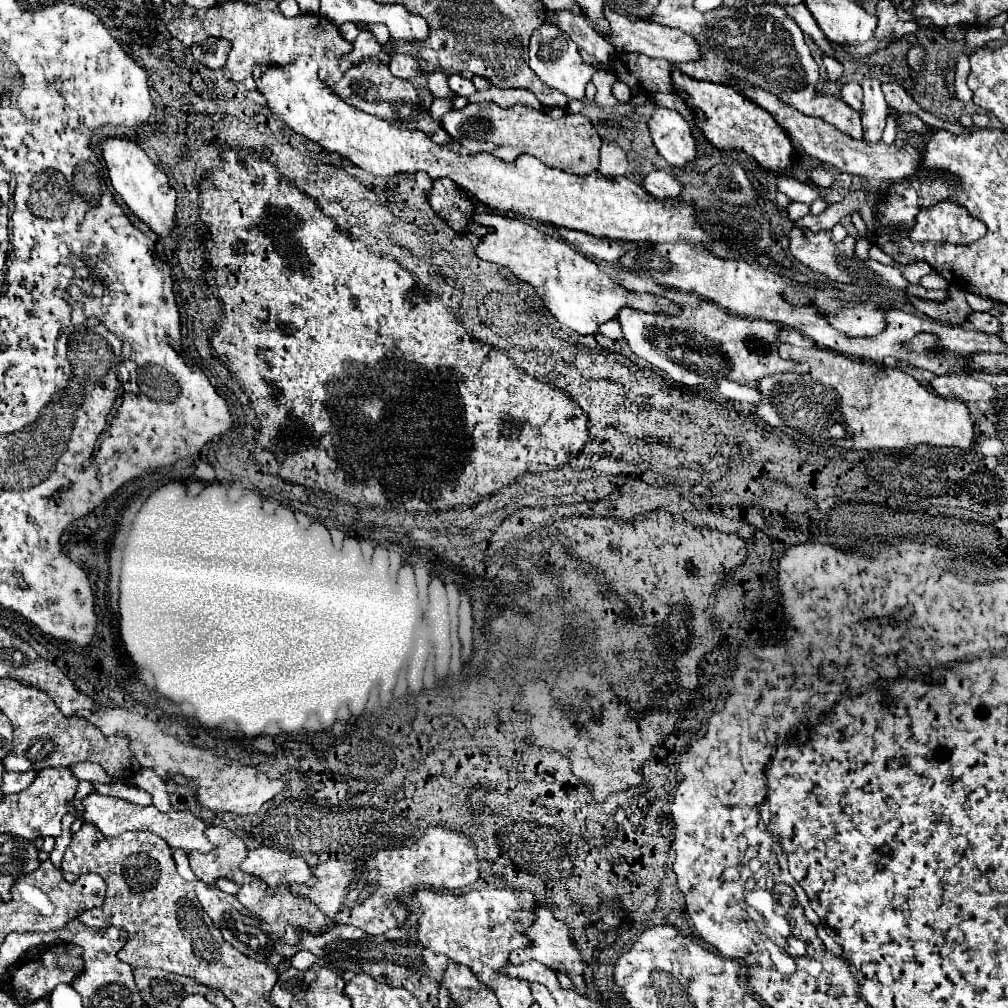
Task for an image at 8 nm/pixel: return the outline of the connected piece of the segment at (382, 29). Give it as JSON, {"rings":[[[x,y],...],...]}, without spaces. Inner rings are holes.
{"rings":[[[360,23],[360,27],[370,29],[372,35],[374,35],[374,39],[376,39],[380,45],[384,45],[384,43],[390,39],[390,33],[388,33],[386,25],[380,25],[380,23],[376,23],[376,25],[362,25],[362,23]]]}

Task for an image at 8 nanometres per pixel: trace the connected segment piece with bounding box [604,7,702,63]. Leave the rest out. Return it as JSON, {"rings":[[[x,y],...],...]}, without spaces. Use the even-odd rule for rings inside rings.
{"rings":[[[606,7],[604,15],[606,15],[606,19],[610,21],[610,27],[612,27],[612,35],[608,39],[610,39],[610,43],[616,49],[642,53],[646,57],[666,59],[670,63],[686,63],[686,61],[700,61],[702,59],[702,51],[700,51],[698,41],[694,37],[690,37],[688,33],[658,25],[658,23],[650,23],[650,21],[640,21],[640,19],[638,21],[630,21],[628,17],[612,13],[608,7]]]}

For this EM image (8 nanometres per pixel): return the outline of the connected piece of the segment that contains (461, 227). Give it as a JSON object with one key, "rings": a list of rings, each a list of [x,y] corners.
{"rings":[[[436,179],[432,189],[428,191],[428,203],[432,209],[441,212],[448,225],[460,234],[467,234],[470,215],[474,213],[474,205],[464,191],[460,191],[450,179]]]}

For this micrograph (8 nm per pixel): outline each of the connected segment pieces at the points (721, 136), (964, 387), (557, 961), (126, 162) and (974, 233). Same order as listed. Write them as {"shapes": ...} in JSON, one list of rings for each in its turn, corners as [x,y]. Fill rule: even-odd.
{"shapes":[[[[680,71],[672,73],[672,83],[674,83],[674,93],[680,95],[688,105],[688,109],[694,113],[694,125],[702,131],[702,135],[712,147],[738,149],[738,151],[742,149],[748,155],[752,155],[762,167],[772,171],[782,171],[792,167],[796,149],[792,147],[790,137],[764,109],[750,103],[744,95],[732,91],[722,83],[690,79]]],[[[936,375],[930,379],[930,387],[942,397],[958,401],[992,401],[996,397],[992,385],[970,375]]],[[[540,907],[540,909],[536,911],[536,915],[538,915],[538,917],[536,917],[534,925],[526,929],[526,935],[534,941],[534,947],[526,947],[526,949],[516,949],[516,951],[512,951],[512,953],[510,953],[510,963],[520,965],[520,963],[534,960],[540,961],[540,963],[544,963],[544,965],[548,965],[548,967],[552,967],[552,969],[560,969],[560,971],[564,971],[564,973],[574,981],[576,991],[584,995],[584,993],[586,993],[586,985],[584,985],[584,977],[582,977],[582,975],[584,975],[582,957],[580,957],[580,951],[578,951],[576,945],[574,945],[574,939],[572,939],[572,935],[570,935],[570,927],[568,927],[564,921],[560,921],[550,907]]],[[[112,137],[100,143],[100,151],[108,169],[110,183],[114,191],[124,199],[130,211],[140,217],[156,235],[168,237],[174,229],[174,209],[176,209],[176,191],[170,187],[166,173],[162,173],[150,157],[132,141],[130,137]]],[[[942,201],[930,209],[922,209],[916,225],[908,231],[912,241],[944,241],[944,243],[974,243],[986,233],[986,227],[968,215],[960,205]]]]}

